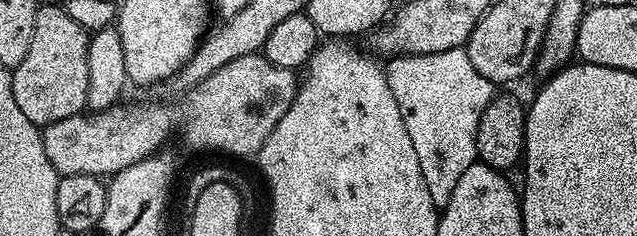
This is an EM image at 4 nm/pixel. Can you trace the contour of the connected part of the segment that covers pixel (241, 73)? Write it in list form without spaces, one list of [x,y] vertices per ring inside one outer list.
[[[261,53],[240,56],[232,60],[232,64],[224,64],[212,76],[208,76],[200,84],[185,91],[182,107],[178,114],[170,106],[134,106],[131,110],[115,108],[101,112],[83,112],[76,116],[68,116],[68,120],[56,120],[42,130],[42,143],[48,160],[52,160],[52,168],[58,175],[63,174],[97,174],[113,176],[124,172],[124,168],[132,168],[145,158],[151,158],[163,149],[162,146],[170,138],[174,125],[182,125],[182,138],[194,150],[223,150],[226,154],[257,155],[268,140],[272,128],[280,124],[280,116],[288,112],[292,100],[296,96],[300,78],[295,71],[288,68],[276,68]]]

